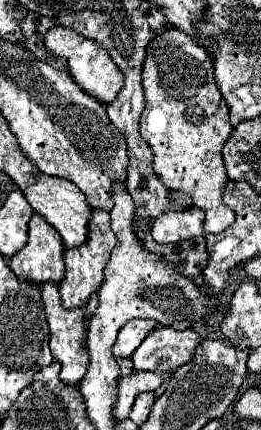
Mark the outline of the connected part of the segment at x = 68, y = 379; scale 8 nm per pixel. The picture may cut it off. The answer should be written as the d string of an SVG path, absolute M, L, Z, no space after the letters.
M53 284L43 286L43 304L45 304L45 314L49 320L49 330L51 330L51 340L49 348L53 358L61 364L61 382L67 386L79 386L81 378L85 376L89 368L89 350L87 350L87 326L85 326L85 312L83 308L77 310L65 310L61 306L59 290Z

